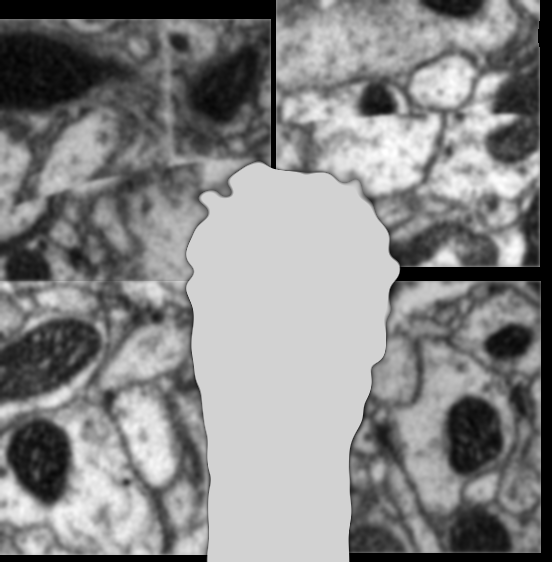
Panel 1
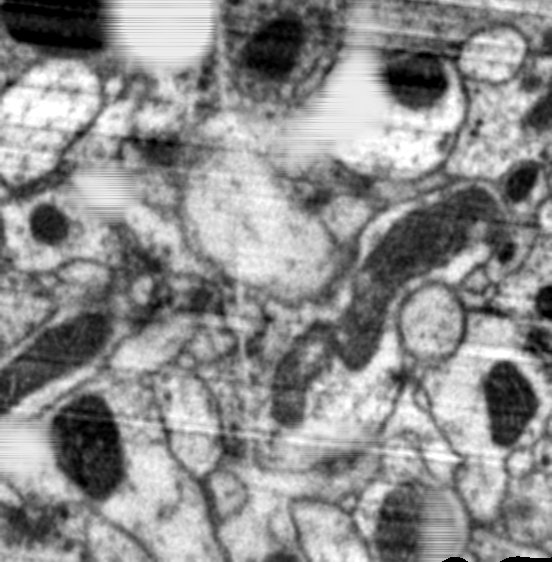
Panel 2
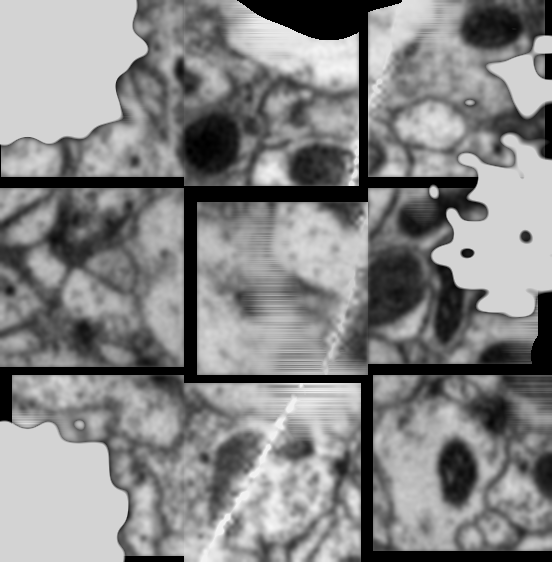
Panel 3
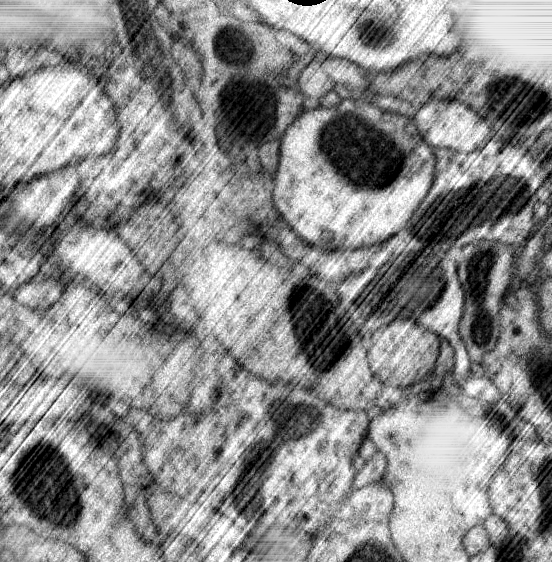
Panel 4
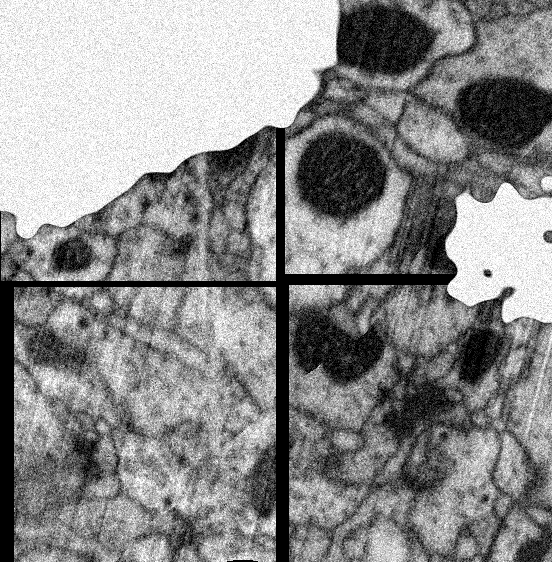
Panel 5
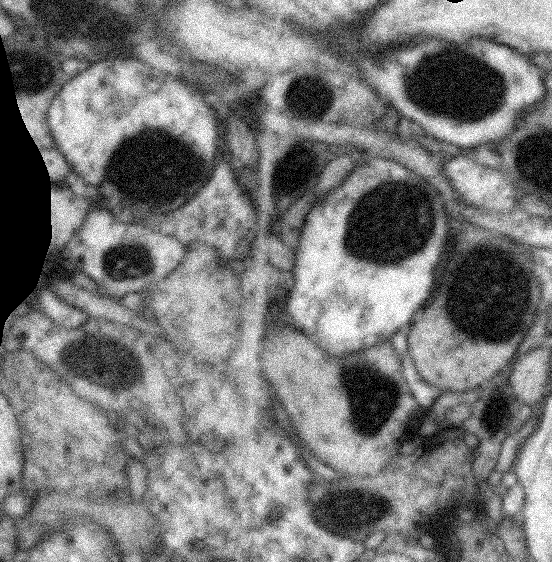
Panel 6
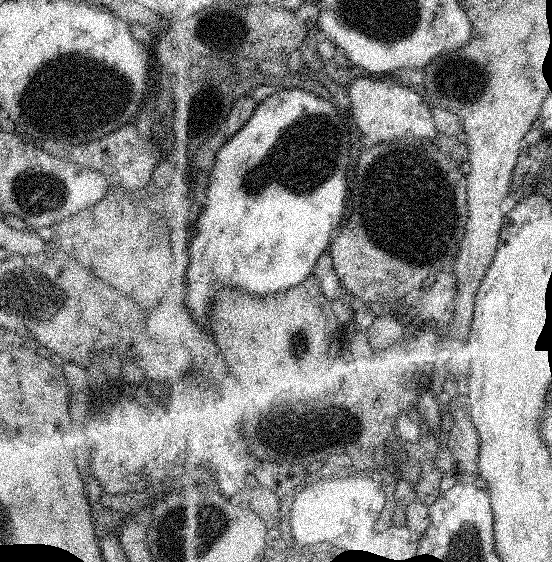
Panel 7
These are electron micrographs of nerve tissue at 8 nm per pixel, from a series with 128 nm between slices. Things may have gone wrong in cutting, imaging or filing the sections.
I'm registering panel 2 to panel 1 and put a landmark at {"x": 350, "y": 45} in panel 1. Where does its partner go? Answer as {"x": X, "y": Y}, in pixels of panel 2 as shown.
{"x": 407, "y": 13}

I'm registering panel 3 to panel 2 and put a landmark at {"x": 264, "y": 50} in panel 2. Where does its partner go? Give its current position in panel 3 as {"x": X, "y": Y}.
{"x": 206, "y": 135}

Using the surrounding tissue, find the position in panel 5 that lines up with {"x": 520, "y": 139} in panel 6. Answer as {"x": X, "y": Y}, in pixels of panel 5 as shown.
{"x": 460, "y": 92}

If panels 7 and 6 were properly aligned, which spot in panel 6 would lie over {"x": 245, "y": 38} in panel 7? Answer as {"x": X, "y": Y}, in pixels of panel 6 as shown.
{"x": 333, "y": 114}

